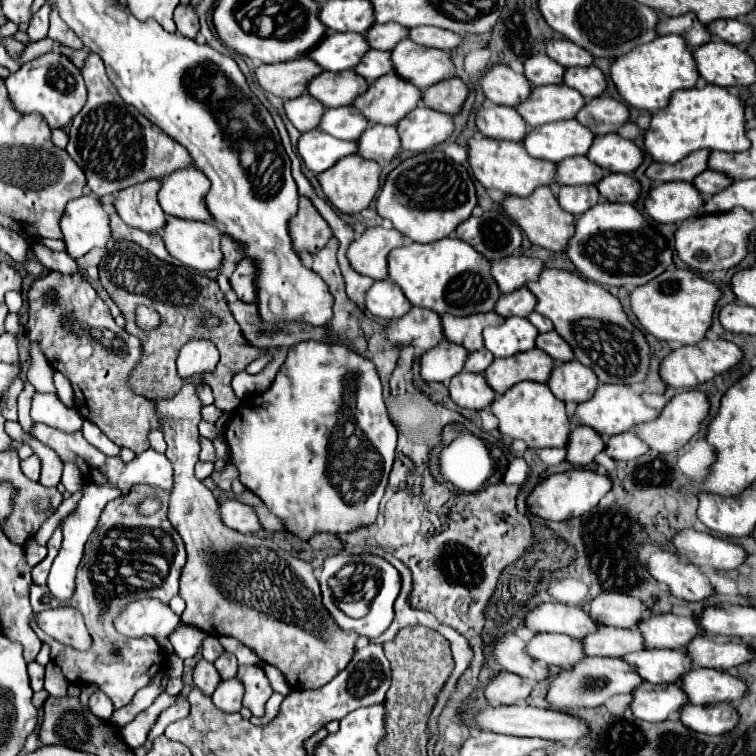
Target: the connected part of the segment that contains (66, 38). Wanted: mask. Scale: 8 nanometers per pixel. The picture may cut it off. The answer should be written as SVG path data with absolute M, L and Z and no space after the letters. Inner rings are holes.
M54 8L50 14L50 32L48 38L52 38L54 42L68 46L68 48L82 48L82 40L74 34L74 30L68 28L68 24L60 18L58 10Z

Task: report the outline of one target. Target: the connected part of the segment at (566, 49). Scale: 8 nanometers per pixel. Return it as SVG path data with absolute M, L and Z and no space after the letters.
M554 40L548 42L546 52L552 60L556 60L558 64L562 64L564 68L572 68L572 66L592 66L594 56L590 52L586 52L584 48L576 46L570 40Z

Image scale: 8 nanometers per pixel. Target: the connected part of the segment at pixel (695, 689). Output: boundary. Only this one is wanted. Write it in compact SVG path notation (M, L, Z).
M694 668L682 678L682 688L692 704L708 706L718 702L738 702L746 696L746 684L722 670Z

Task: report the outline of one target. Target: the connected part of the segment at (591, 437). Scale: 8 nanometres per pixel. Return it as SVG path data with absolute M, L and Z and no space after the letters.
M576 426L570 434L570 440L568 440L568 462L576 464L576 466L586 466L590 464L596 454L600 454L604 450L604 440L602 436L590 428L590 426Z

